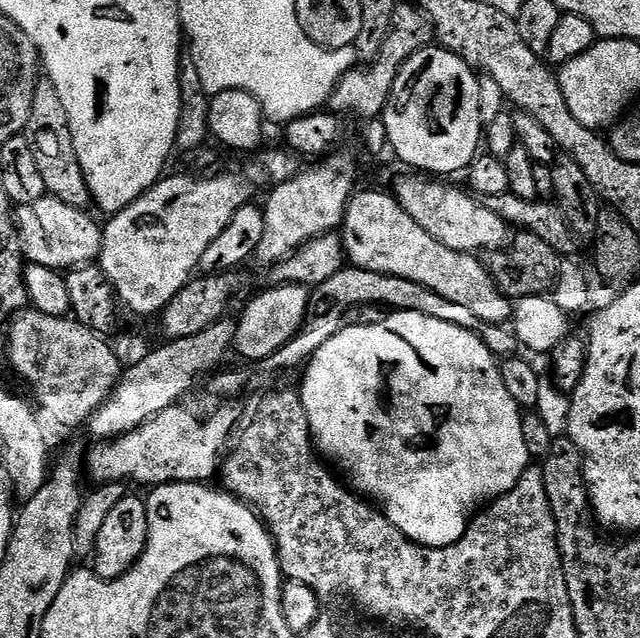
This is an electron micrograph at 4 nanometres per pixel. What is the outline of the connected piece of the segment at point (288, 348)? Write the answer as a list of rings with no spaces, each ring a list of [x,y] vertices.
[[[345,266],[342,271],[335,273],[335,277],[327,277],[323,285],[312,288],[309,306],[305,323],[298,334],[291,337],[274,355],[266,359],[263,363],[264,368],[269,371],[281,371],[284,367],[295,366],[296,363],[308,364],[315,352],[323,349],[323,345],[327,345],[327,341],[331,341],[331,337],[335,337],[335,333],[341,331],[343,324],[348,320],[345,318],[348,317],[349,310],[353,311],[362,306],[381,306],[393,311],[414,311],[423,313],[427,317],[435,317],[435,321],[447,321],[451,325],[459,325],[475,333],[479,341],[483,341],[483,345],[501,361],[514,358],[519,351],[516,330],[510,329],[506,324],[479,321],[479,317],[475,317],[475,313],[469,312],[465,306],[455,305],[455,301],[447,301],[447,297],[439,297],[439,293],[415,281],[407,281],[403,277],[391,277],[383,273],[371,273],[371,269]]]

